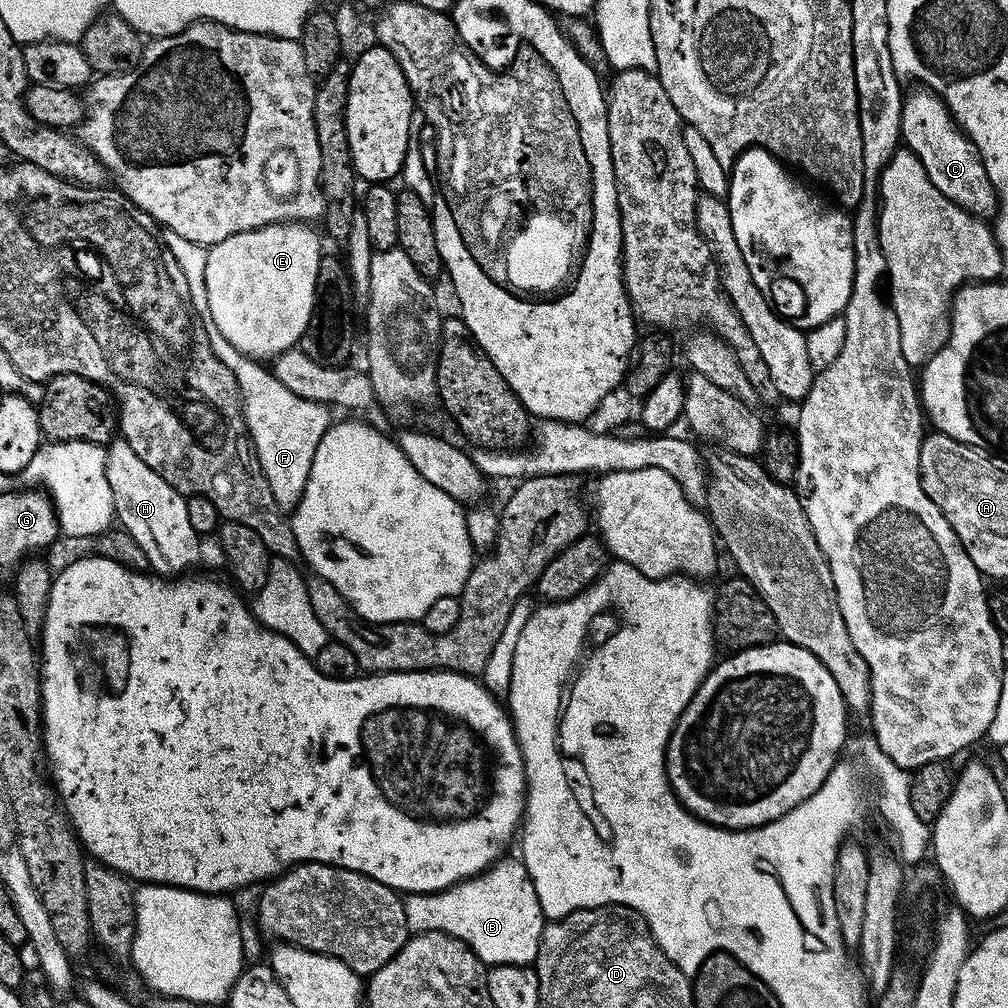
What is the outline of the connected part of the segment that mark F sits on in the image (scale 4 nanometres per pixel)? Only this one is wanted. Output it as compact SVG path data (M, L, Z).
M169 228L163 229L162 239L165 248L172 256L175 271L177 273L180 271L184 275L182 283L190 290L188 297L190 298L192 315L196 323L201 324L206 330L214 358L218 358L222 362L222 366L226 366L234 374L236 385L240 391L240 405L244 411L244 426L248 429L248 439L252 441L256 451L256 457L260 463L260 473L264 475L266 482L270 482L270 494L274 494L274 502L279 506L280 511L291 514L295 512L298 502L306 490L306 478L310 478L314 450L318 450L318 442L322 442L322 434L326 434L326 430L333 423L334 417L331 416L333 413L330 411L329 405L319 404L308 398L298 398L298 394L294 394L294 390L290 390L282 382L278 382L278 378L271 370L257 364L251 357L244 356L238 350L234 350L234 346L230 346L230 342L226 342L226 338L222 338L222 332L215 325L214 318L210 318L210 302L206 298L208 248L198 242L190 242L186 238L182 238L182 234L174 234L174 230Z

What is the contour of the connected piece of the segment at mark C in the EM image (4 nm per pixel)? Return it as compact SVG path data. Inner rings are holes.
M916 90L908 92L902 106L902 126L900 139L916 155L918 162L926 170L930 182L938 186L950 202L965 208L971 216L988 218L997 211L998 201L986 174L986 166L976 147L968 140L967 134L960 129L944 101L935 92Z

